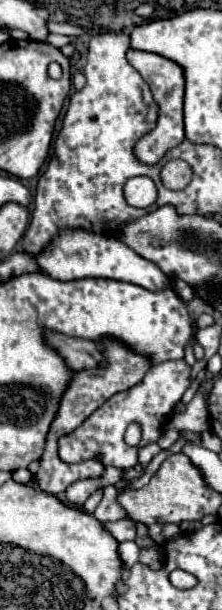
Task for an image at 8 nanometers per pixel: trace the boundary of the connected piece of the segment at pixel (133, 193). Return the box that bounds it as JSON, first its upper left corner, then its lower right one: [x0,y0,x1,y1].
[124,177,156,207]

